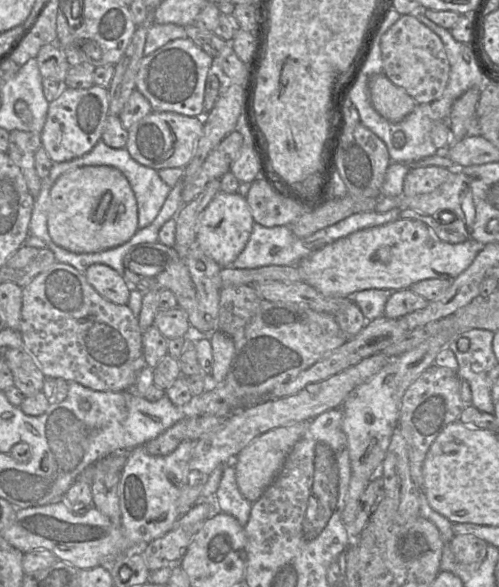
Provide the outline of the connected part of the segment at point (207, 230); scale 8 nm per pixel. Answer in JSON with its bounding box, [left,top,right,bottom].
[196,192,254,268]

